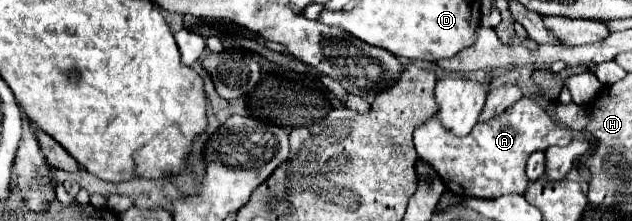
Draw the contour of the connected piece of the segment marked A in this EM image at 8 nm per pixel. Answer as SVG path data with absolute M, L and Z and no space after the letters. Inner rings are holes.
M527 97L507 107L501 115L485 123L479 121L465 137L445 131L437 115L429 117L415 129L415 149L423 161L433 165L441 181L461 197L481 199L497 199L513 193L521 195L529 183L525 175L525 163L529 155L535 151L545 151L553 145L569 145L571 141L573 131L563 123L553 121L543 107Z

